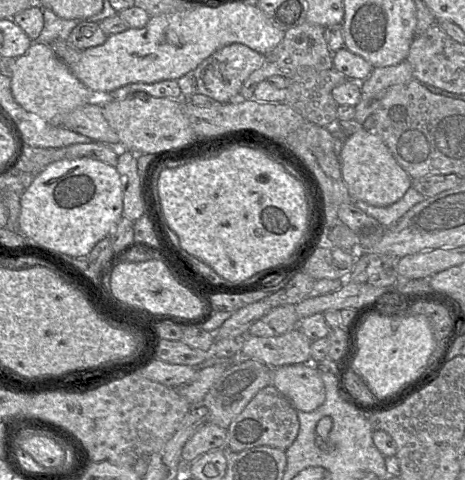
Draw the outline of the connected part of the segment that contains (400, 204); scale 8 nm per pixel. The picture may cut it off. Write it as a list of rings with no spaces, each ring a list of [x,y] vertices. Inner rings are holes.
[[[411,186],[401,199],[389,206],[377,207],[363,201],[354,201],[354,203],[357,208],[376,219],[384,227],[391,227],[413,206],[424,200],[425,197]]]

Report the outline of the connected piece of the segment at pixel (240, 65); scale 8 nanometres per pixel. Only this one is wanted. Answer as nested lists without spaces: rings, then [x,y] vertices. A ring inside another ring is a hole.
[[[239,43],[230,44],[217,50],[193,71],[196,78],[194,86],[191,85],[191,80],[186,75],[177,80],[182,92],[182,100],[190,99],[196,94],[208,96],[220,103],[230,103],[237,100],[243,83],[262,66],[264,58],[265,55]]]

